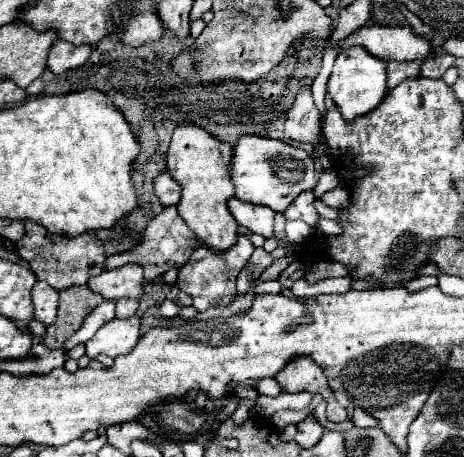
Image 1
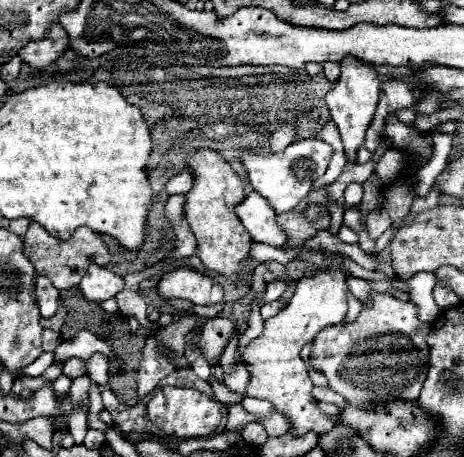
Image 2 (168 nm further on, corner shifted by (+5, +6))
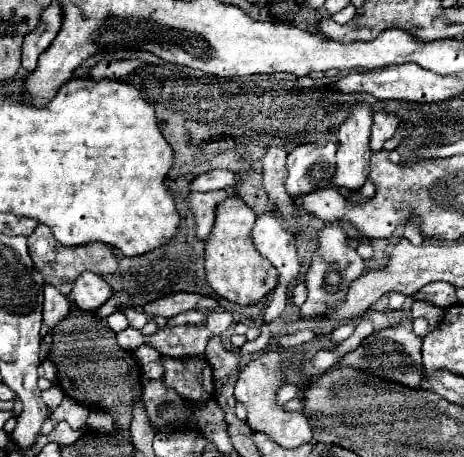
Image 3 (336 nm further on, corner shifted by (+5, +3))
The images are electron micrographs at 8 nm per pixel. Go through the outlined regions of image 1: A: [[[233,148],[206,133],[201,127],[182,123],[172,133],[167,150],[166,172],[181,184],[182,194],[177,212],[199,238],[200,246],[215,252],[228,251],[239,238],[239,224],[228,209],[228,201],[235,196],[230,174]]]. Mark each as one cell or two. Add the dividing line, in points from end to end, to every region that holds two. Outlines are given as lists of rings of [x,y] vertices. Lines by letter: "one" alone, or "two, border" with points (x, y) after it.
A: one

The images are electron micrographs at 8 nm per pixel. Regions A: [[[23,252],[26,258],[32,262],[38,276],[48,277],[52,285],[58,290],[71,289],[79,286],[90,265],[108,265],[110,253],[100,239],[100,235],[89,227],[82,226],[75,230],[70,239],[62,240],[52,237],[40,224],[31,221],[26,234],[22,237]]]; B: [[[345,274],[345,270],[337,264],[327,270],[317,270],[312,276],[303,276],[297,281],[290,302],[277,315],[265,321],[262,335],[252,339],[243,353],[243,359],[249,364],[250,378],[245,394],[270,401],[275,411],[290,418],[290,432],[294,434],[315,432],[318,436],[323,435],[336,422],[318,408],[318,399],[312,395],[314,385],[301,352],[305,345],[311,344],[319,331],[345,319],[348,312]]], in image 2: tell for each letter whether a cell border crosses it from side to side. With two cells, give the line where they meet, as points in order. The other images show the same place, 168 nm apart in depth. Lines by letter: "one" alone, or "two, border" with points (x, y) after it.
A: one
B: one

